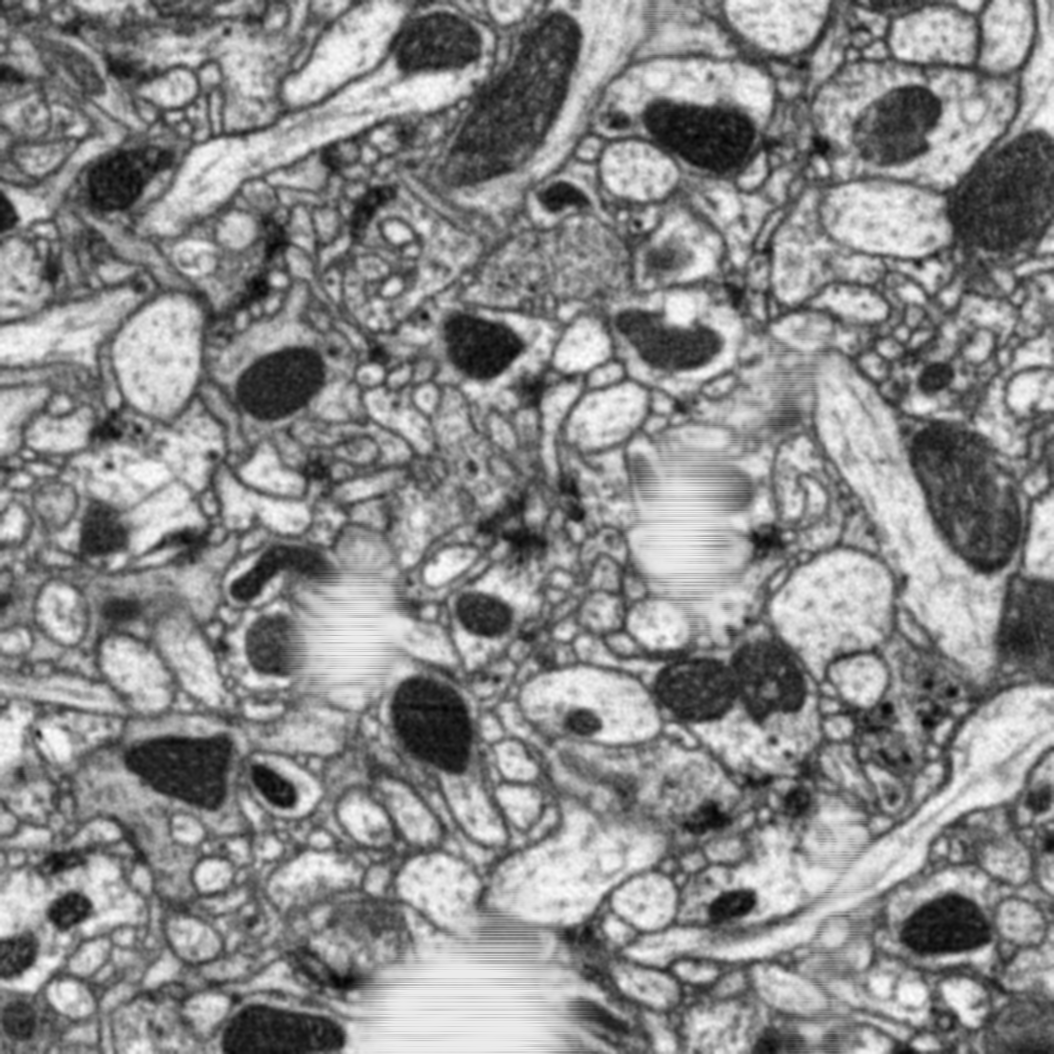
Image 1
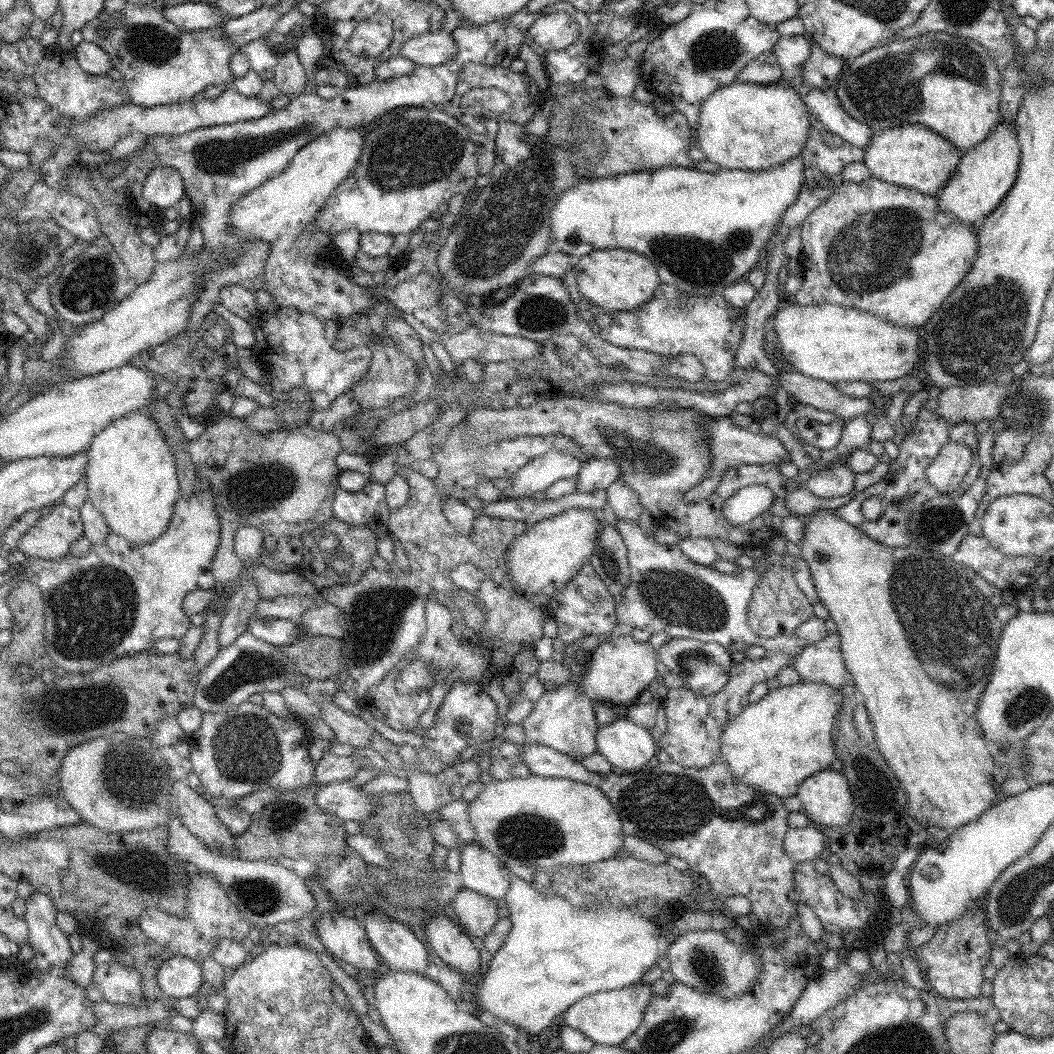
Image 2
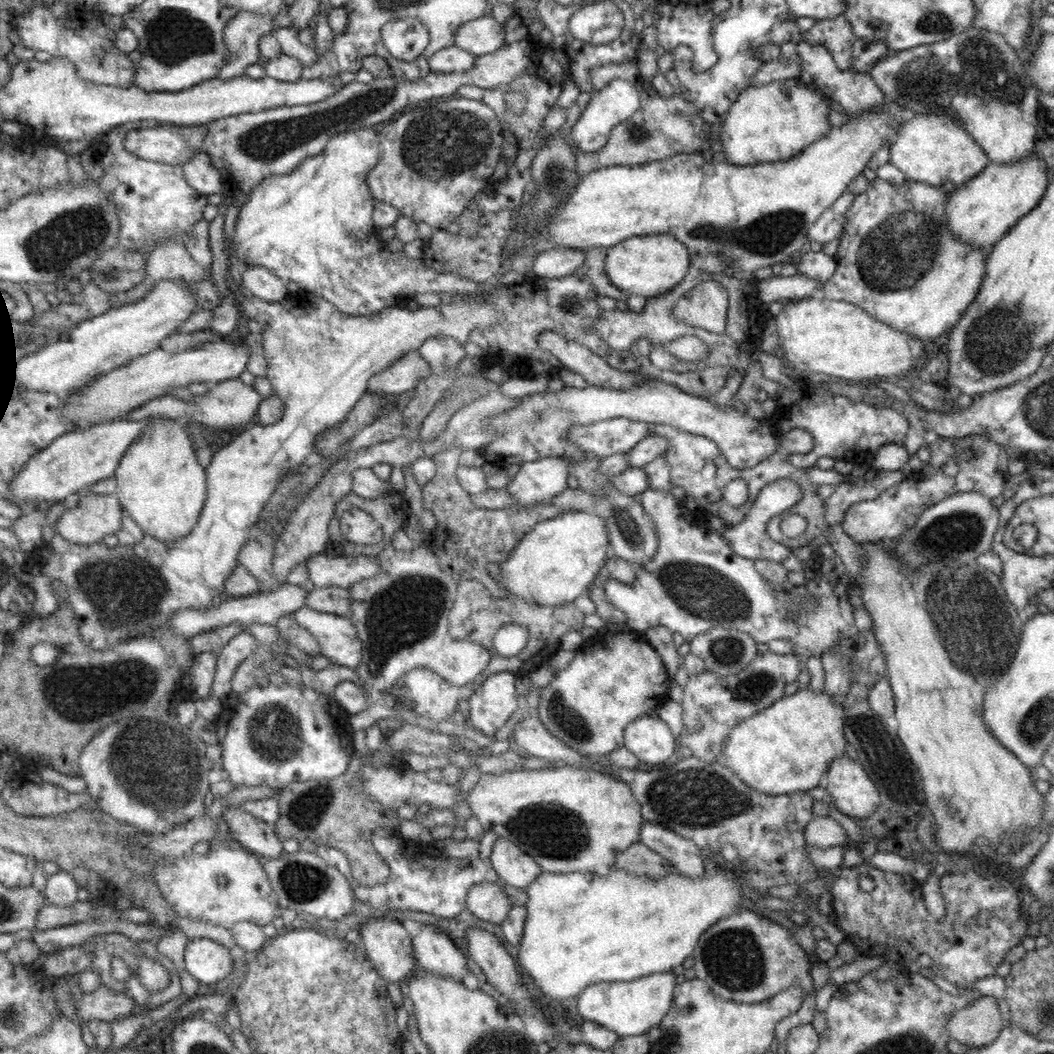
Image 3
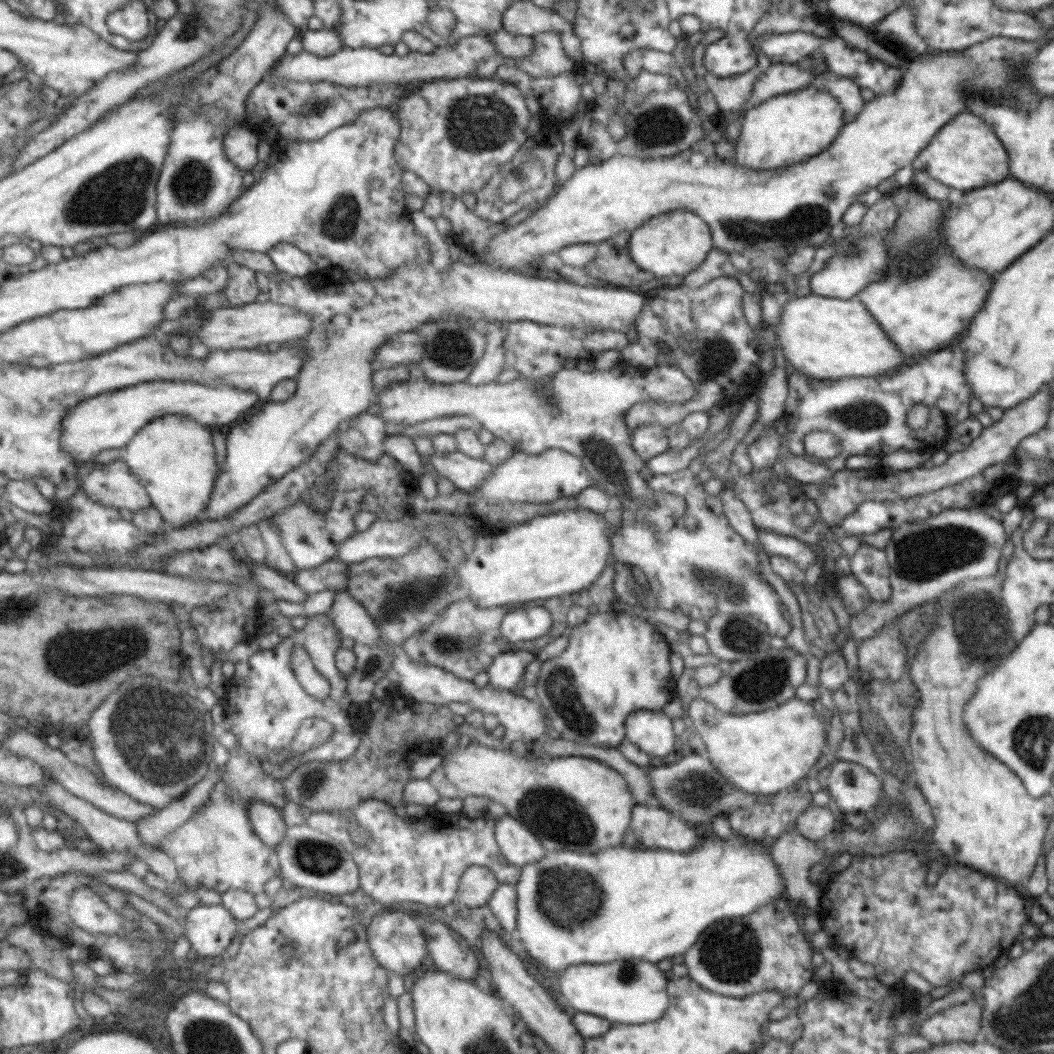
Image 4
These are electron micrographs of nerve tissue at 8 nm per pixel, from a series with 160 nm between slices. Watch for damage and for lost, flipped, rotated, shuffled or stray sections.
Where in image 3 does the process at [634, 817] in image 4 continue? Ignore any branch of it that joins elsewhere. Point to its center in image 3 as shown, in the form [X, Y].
[688, 860]

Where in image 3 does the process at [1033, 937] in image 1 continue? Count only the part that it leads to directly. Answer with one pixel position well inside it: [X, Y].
[977, 1025]

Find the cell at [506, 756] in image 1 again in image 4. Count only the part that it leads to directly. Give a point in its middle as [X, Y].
[519, 847]

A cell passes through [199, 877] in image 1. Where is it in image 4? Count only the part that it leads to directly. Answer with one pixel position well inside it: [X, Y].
[211, 928]

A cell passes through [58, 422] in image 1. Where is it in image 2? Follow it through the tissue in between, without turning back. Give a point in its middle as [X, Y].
[51, 539]

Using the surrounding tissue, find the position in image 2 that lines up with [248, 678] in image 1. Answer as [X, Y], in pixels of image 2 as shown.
[215, 781]

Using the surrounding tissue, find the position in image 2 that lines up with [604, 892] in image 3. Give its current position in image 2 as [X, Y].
[583, 902]

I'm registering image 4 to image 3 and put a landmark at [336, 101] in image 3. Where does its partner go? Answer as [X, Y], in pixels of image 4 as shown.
[368, 75]

